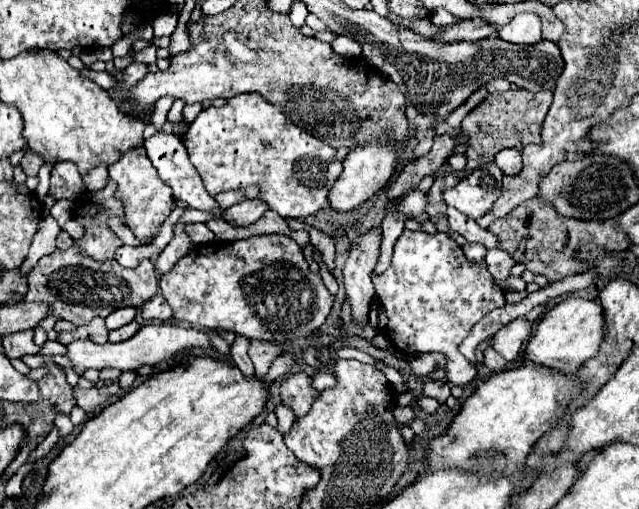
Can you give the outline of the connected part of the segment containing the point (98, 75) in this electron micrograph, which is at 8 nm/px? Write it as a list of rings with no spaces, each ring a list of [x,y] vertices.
[[[82,69],[80,75],[82,75],[84,79],[94,81],[104,89],[112,89],[116,84],[116,80],[112,78],[107,71],[97,72],[94,70]]]

